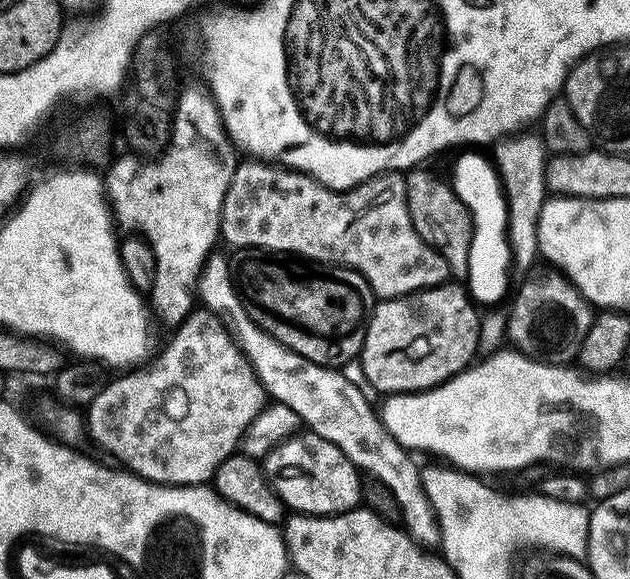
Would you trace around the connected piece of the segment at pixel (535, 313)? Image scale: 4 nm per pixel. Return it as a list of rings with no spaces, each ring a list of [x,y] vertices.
[[[532,268],[524,276],[528,277],[520,283],[515,293],[515,302],[507,313],[505,337],[518,352],[534,361],[565,365],[578,358],[579,348],[593,320],[593,306],[558,269],[539,268]]]

